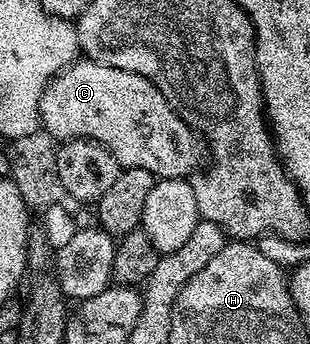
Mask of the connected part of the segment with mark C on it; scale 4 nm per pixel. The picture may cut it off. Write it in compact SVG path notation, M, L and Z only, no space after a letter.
M86 57L60 71L44 87L39 106L39 122L42 130L47 130L55 141L92 139L114 153L120 168L149 169L149 173L153 173L159 179L194 176L205 163L205 144L202 138L174 111L171 101L148 79L137 73L129 73L125 69L113 69L109 65L94 63Z

